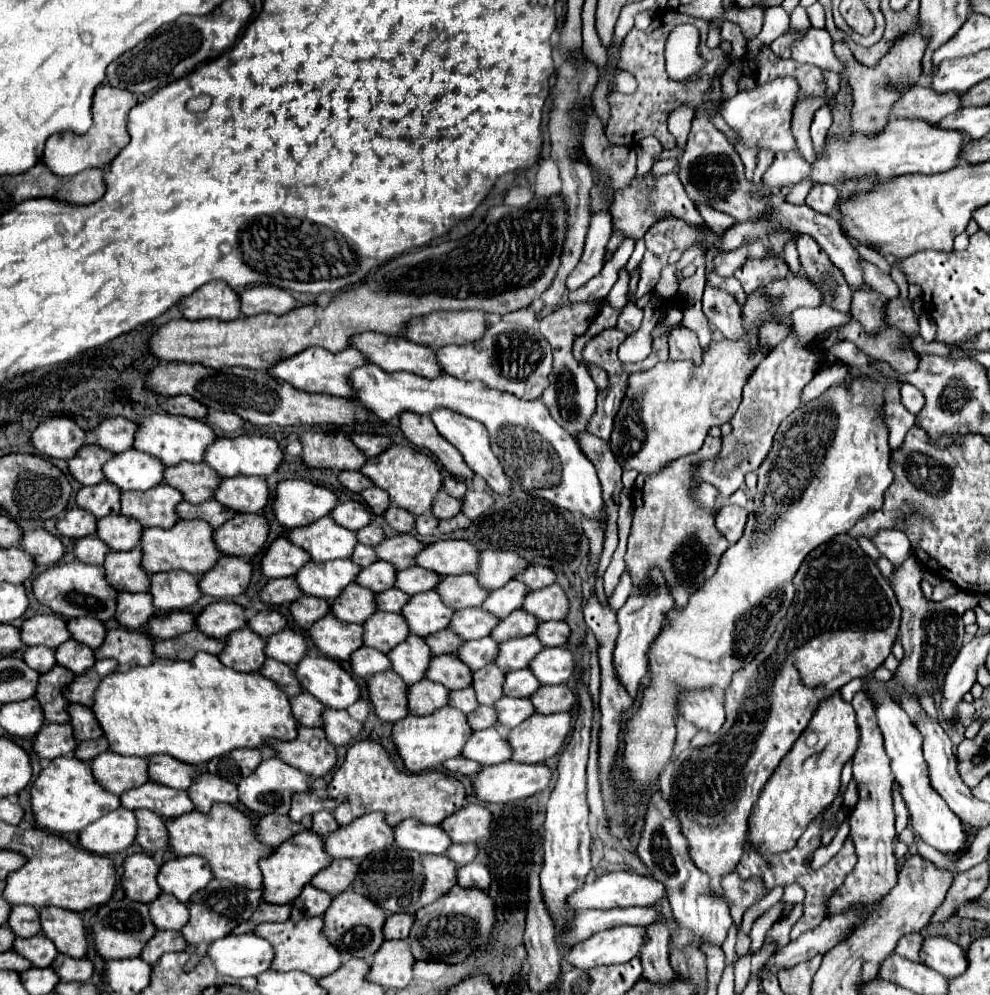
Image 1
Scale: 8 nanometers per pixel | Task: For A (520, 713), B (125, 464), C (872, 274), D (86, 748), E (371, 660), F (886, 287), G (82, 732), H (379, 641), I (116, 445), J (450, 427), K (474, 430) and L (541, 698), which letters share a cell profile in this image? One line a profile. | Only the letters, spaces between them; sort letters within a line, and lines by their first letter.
A
B
C F
D
E
G
H
I
J K
L

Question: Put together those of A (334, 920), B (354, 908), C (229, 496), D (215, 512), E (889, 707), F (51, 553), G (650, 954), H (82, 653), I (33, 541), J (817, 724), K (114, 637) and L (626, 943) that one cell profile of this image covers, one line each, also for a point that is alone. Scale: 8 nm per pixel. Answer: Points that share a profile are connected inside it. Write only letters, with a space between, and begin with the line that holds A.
A B
C
D
E
F I
G
H
J
K
L

